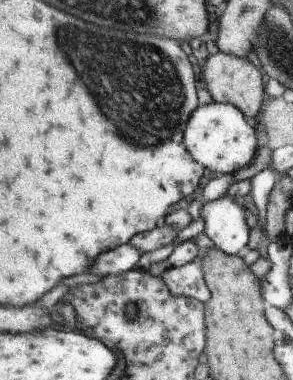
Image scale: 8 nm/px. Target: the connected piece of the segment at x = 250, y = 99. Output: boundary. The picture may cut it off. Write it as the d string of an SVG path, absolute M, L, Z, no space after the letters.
M218 51L209 55L202 67L197 67L197 73L200 85L208 90L214 102L231 103L245 117L256 117L260 113L267 78L256 62Z

